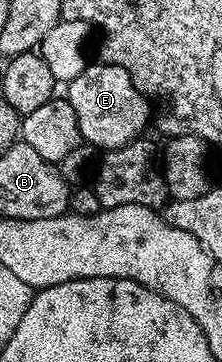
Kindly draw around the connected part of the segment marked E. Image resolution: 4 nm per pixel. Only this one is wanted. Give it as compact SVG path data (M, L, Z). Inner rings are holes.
M105 63L97 64L87 64L86 69L80 71L80 75L76 75L76 79L68 82L68 89L70 89L68 99L72 103L72 111L76 111L76 123L80 123L80 135L83 142L94 146L99 151L109 151L124 147L130 141L139 140L145 134L142 132L145 131L146 124L150 121L152 101L138 90L130 73L124 67Z

